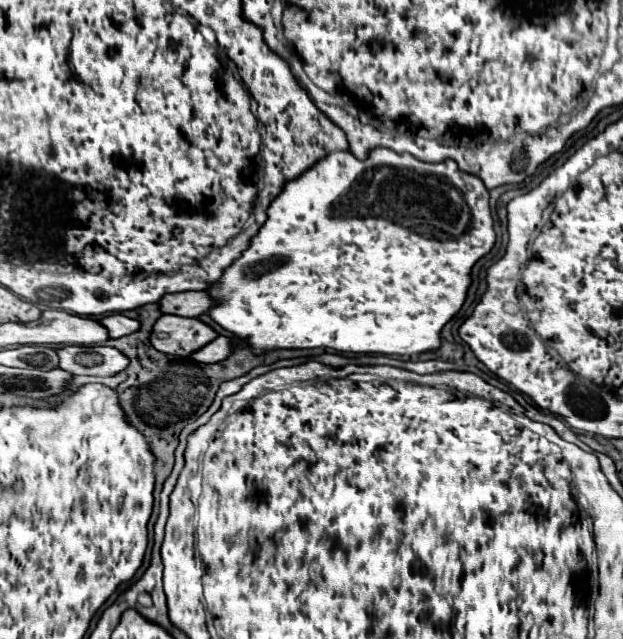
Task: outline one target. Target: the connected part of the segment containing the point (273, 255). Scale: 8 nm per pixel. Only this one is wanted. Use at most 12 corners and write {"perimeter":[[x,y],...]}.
{"perimeter":[[331,152],[207,314],[253,354],[441,346],[495,230],[455,160]]}

